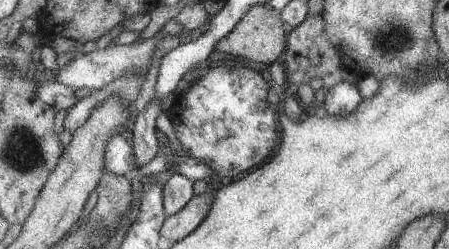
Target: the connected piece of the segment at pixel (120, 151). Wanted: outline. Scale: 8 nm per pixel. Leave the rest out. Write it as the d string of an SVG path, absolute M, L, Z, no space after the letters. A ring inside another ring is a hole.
M121 133L109 136L105 146L104 170L113 174L130 176L134 173L134 169L135 158L131 144Z

